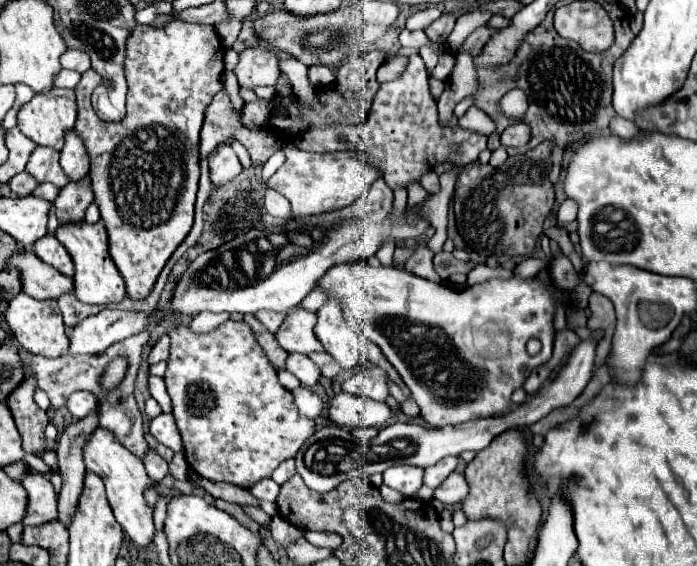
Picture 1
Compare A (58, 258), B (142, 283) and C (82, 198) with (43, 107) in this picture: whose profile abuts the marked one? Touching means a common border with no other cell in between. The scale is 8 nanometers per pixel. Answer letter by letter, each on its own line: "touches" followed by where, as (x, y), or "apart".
A: apart
B: touches (76, 107)
C: apart

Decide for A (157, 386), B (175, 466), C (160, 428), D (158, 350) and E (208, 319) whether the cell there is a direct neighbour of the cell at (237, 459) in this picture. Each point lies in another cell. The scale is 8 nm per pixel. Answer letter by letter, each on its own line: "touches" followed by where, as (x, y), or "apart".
A: touches (168, 393)
B: touches (186, 458)
C: touches (178, 430)
D: touches (170, 346)
E: touches (208, 332)

